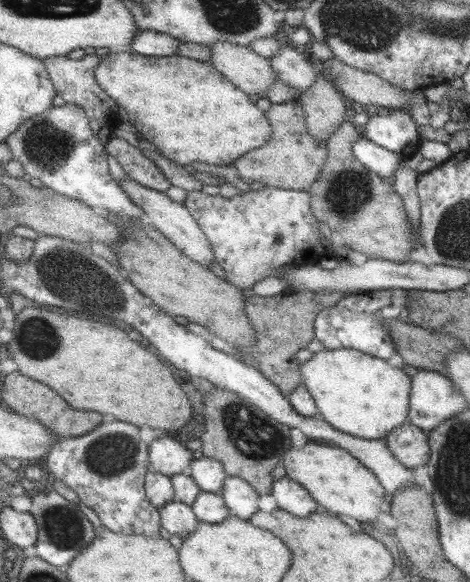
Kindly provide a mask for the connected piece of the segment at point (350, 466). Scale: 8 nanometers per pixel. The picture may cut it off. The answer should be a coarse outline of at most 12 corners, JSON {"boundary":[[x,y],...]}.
{"boundary":[[322,442],[291,446],[285,476],[339,517],[375,524],[385,488]]}

